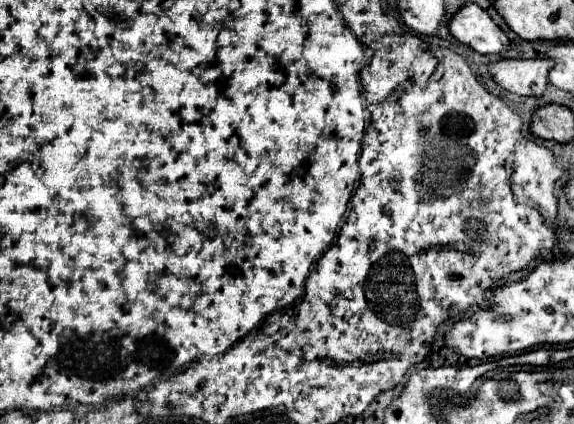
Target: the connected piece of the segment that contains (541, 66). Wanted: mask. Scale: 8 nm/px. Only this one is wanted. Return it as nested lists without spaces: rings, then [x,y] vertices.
[[[500,59],[488,65],[492,79],[516,95],[542,95],[550,69],[552,59]]]

